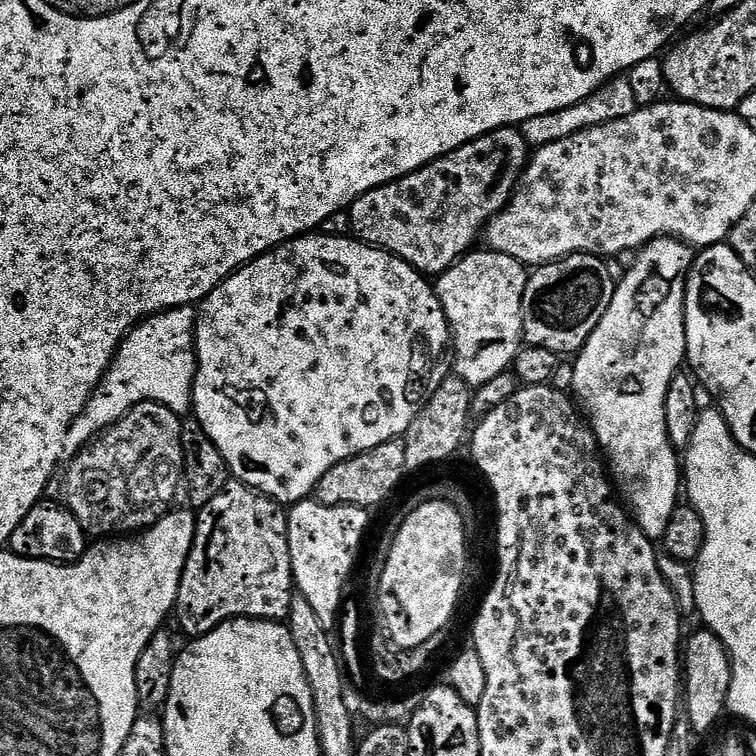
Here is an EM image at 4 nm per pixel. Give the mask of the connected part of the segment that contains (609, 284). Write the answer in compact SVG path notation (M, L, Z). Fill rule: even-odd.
M578 254L537 267L529 275L524 295L524 338L531 347L545 348L557 354L579 353L590 338L594 326L598 326L598 322L602 322L602 314L606 314L616 293L617 281L612 280L612 272L604 264L607 263L601 257Z

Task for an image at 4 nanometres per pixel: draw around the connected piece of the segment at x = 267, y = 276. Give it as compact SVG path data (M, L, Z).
M305 234L298 236L294 240L289 240L286 244L272 249L271 252L265 252L263 256L259 256L257 260L251 260L249 264L245 264L242 268L237 268L232 275L227 276L218 287L213 290L209 296L205 296L198 308L196 317L196 381L192 387L192 412L194 419L198 421L204 428L204 432L210 438L210 442L214 442L218 446L218 450L222 454L222 458L228 463L228 471L235 479L248 488L255 488L262 496L268 497L269 500L276 501L281 506L291 506L307 500L315 493L318 482L322 478L322 474L326 474L326 470L330 470L334 466L338 466L338 462L349 460L351 456L362 454L366 450L374 450L374 446L382 446L382 442L390 442L391 440L399 440L407 432L408 427L414 422L414 418L420 413L426 401L434 394L434 390L438 390L438 386L442 386L444 377L450 368L450 345L452 344L452 334L448 327L448 319L440 305L440 299L436 297L435 287L431 283L428 284L423 275L417 272L415 268L410 267L405 260L399 260L392 253L384 251L382 248L374 248L370 244L365 244L362 240L357 240L351 235L347 236L326 236L323 234Z

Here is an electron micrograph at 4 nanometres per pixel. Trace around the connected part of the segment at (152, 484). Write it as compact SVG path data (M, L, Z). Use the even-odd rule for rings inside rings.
M148 400L129 410L118 423L74 457L72 477L64 488L63 503L78 518L85 533L92 538L108 538L113 534L139 534L157 524L173 507L176 495L181 495L184 478L181 417L155 400Z

